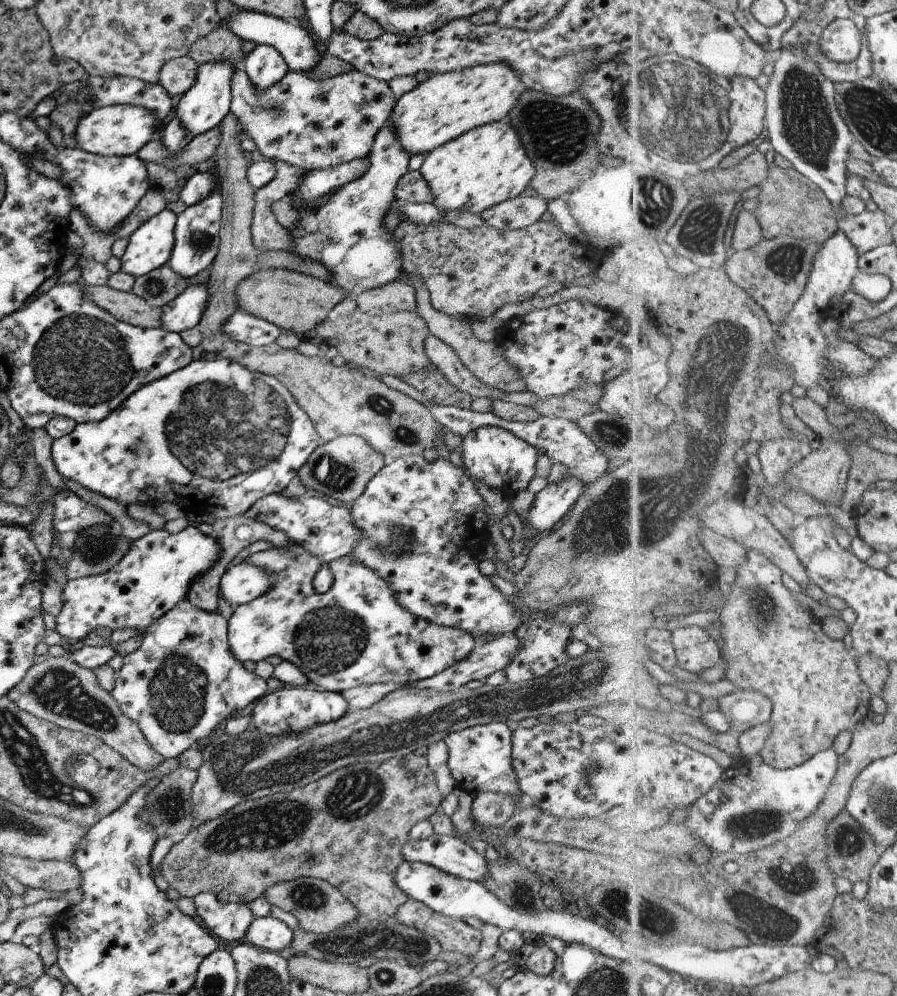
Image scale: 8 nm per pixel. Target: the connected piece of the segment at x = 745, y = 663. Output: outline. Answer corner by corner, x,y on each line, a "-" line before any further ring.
747,549
745,553
745,561
737,566
734,574
734,584
731,585
731,591
725,602
725,607
720,611
721,623
723,625
723,633
721,638
723,641
723,651
725,659
725,678
732,682
736,689
753,689
763,694
766,694
774,704
774,711
772,714
772,731
760,752
760,756
766,762
767,765
776,769
792,769
804,762
807,762
810,758
813,758
815,754
824,749
830,749
835,744
835,738
845,732
845,730
852,730
864,721
871,711
872,704
872,692
870,691
869,685
864,681
864,678
859,674
859,666
857,666
856,654
853,651
848,651
845,648
845,644
842,641
832,640
829,635
823,630
823,625
815,615
807,612
801,604
797,601
795,593
783,582
781,582
781,568
778,568
767,556
761,554
753,549

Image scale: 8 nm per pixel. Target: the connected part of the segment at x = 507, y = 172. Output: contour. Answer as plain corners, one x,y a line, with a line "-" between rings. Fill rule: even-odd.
506,119
476,126
436,146
424,155
418,171
433,195
431,204
445,211
460,210
474,215
498,202
515,198
527,188
536,173

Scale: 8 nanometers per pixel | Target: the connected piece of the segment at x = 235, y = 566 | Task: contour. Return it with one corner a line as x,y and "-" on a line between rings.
239,558
227,566
221,575
218,584
219,596
234,608
261,596
270,584
268,571
243,562

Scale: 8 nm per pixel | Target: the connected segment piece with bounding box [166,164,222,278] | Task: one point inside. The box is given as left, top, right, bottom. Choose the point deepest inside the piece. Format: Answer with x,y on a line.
195,233

